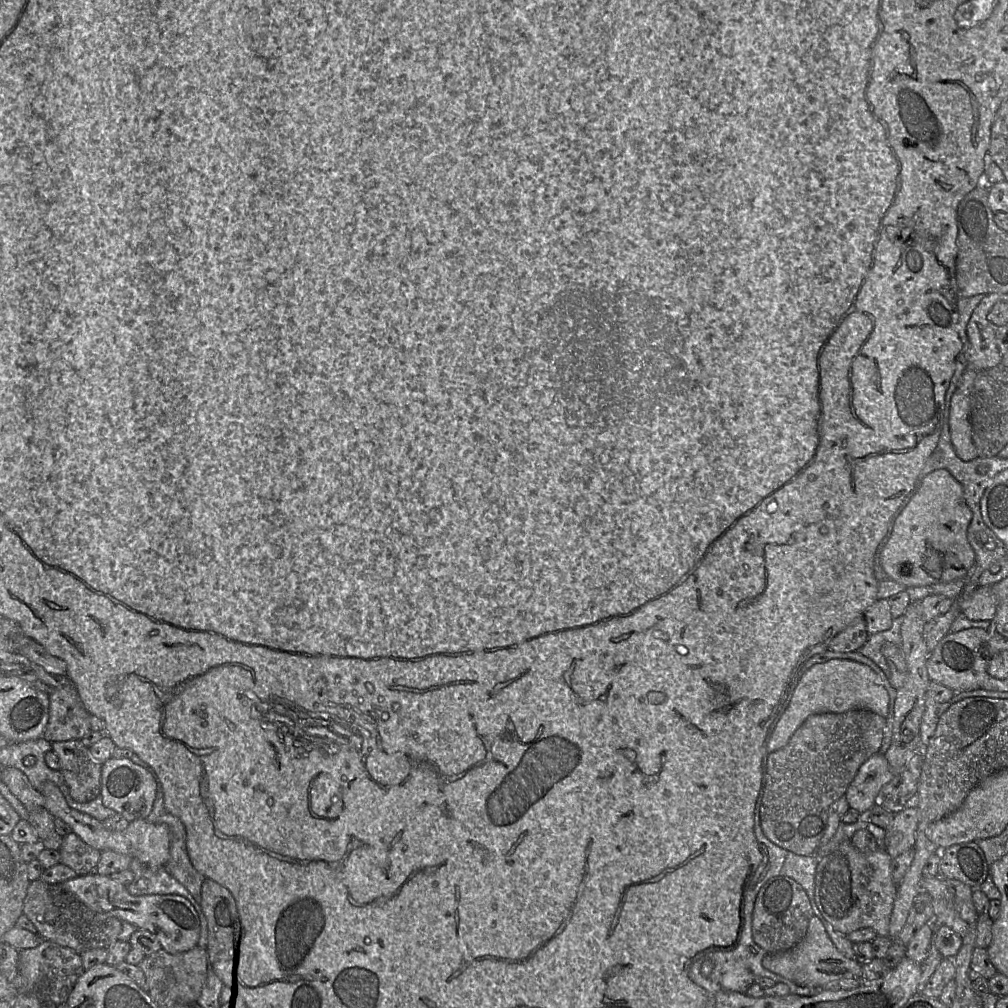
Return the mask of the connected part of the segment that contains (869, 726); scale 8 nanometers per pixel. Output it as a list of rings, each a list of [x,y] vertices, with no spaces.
[[[866,709],[809,717],[785,747],[768,755],[760,815],[764,835],[794,854],[815,855],[830,807],[845,796],[859,768],[879,752],[885,725],[886,718]]]

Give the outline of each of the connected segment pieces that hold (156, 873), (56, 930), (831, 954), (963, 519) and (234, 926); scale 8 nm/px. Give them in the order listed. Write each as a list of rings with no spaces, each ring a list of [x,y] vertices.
[[[132,859],[129,869],[133,872],[133,880],[126,889],[131,895],[173,894],[184,897],[193,907],[197,904],[188,890],[165,867],[149,868],[137,859]]]
[[[41,879],[30,882],[23,904],[23,915],[26,915],[37,929],[38,935],[46,941],[52,941],[68,947],[81,954],[93,948],[108,948],[118,940],[122,921],[96,912],[75,895],[60,888],[60,884],[48,884]]]
[[[815,915],[809,922],[806,936],[799,944],[785,952],[766,954],[762,965],[765,969],[805,988],[826,987],[842,979],[860,979],[862,975],[862,965],[856,959],[845,957],[838,950],[821,920]]]
[[[946,469],[930,472],[897,508],[897,516],[889,518],[880,551],[883,570],[907,588],[966,578],[975,564],[975,552],[967,539],[971,518],[961,484]]]
[[[205,878],[200,906],[207,920],[206,953],[210,964],[219,960],[237,961],[242,944],[242,922],[232,894],[224,886]]]

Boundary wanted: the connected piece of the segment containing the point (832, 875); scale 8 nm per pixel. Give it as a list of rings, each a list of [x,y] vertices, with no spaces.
[[[851,840],[842,842],[832,853],[819,858],[815,877],[816,904],[839,934],[848,935],[862,928],[871,928],[878,936],[889,936],[898,886],[892,879],[891,862],[892,858],[885,850],[864,854]]]

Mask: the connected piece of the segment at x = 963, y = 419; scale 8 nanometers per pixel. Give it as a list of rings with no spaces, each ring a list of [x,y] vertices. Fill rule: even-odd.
[[[966,369],[960,377],[952,395],[949,409],[950,438],[956,455],[963,461],[978,457],[972,441],[970,423],[970,396],[977,372]]]

